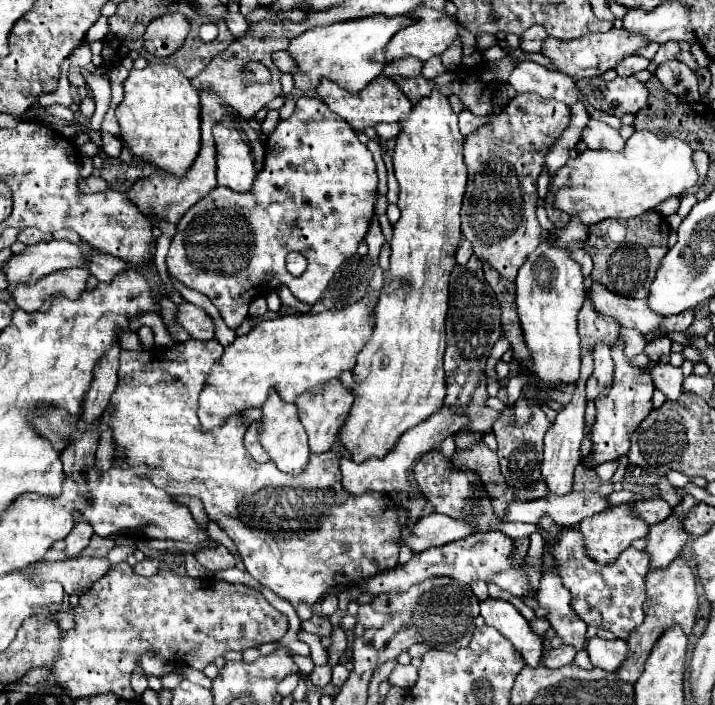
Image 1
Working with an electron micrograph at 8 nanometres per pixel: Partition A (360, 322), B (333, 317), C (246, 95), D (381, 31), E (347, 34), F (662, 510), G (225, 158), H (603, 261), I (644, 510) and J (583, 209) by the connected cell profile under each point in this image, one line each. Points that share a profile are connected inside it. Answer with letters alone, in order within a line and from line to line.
A B
C
D E
F I
G
H
J

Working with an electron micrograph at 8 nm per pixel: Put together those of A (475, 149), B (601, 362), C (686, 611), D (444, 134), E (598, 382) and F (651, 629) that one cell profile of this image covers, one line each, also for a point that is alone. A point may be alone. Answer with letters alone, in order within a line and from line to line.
A
B E
C F
D

